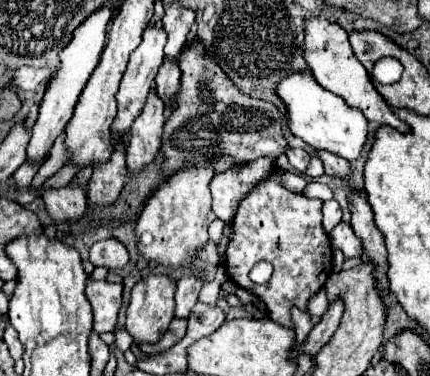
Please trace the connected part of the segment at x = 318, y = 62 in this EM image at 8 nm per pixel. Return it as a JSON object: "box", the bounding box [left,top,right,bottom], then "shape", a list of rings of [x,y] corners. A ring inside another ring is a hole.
{"box":[304,17,408,133],"shape":[[[322,17],[306,19],[304,61],[310,67],[310,71],[316,77],[316,81],[324,89],[328,89],[328,91],[344,97],[344,101],[350,107],[360,109],[368,121],[372,121],[376,125],[390,125],[390,127],[394,127],[394,129],[398,129],[402,133],[408,131],[408,125],[394,115],[394,111],[384,101],[384,97],[374,89],[374,85],[372,85],[372,81],[368,77],[368,71],[362,67],[362,63],[356,59],[356,55],[350,49],[348,33],[340,25],[328,21],[328,19],[322,19]]]}

